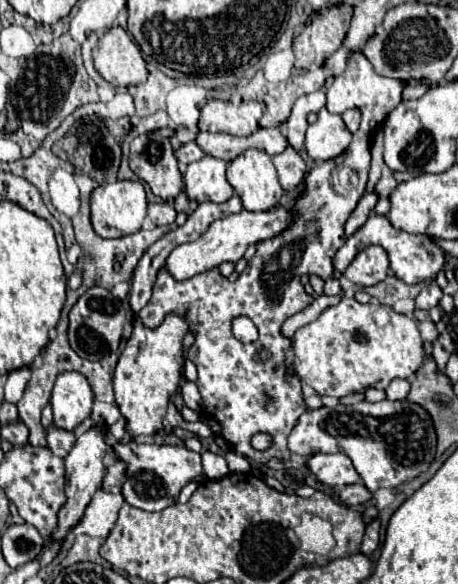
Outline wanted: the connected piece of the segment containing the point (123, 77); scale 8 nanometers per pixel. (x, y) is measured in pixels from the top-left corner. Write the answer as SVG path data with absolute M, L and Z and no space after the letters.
M113 26L99 38L93 58L95 70L113 86L137 86L147 80L147 62L121 26Z

